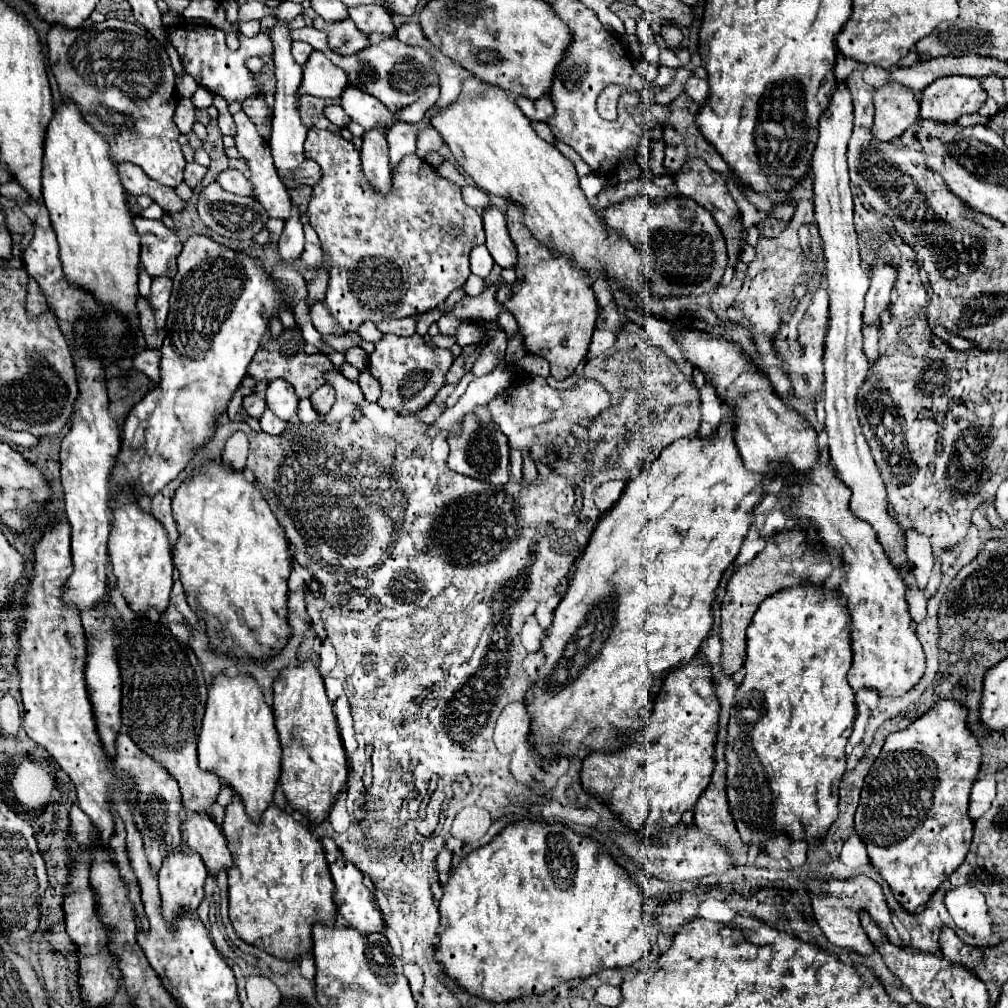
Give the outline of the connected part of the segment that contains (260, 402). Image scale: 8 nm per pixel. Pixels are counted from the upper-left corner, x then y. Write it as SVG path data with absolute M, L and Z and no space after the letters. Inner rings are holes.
M252 392L252 394L244 396L244 408L252 418L260 418L262 412L266 410L266 400L264 400L264 396Z

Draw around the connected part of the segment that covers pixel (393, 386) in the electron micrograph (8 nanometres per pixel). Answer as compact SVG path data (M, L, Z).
M384 334L376 342L374 352L368 356L368 368L372 376L380 382L382 394L378 404L396 412L418 412L432 402L436 392L444 386L444 376L452 366L452 352L446 348L434 348L424 342L422 336L414 334L408 338Z

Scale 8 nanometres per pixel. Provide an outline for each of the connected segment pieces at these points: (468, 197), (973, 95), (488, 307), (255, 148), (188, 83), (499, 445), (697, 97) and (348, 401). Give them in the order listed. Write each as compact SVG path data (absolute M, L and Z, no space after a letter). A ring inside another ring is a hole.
M464 186L464 188L462 188L462 196L464 196L464 202L466 202L468 206L472 206L474 210L478 210L478 212L482 212L482 210L488 208L488 206L492 206L488 194L486 194L484 190L476 188L476 186Z
M948 76L932 82L920 100L920 116L934 122L956 122L964 114L976 112L988 94L978 78Z
M494 288L484 290L480 296L464 296L464 302L460 302L460 306L456 306L456 310L452 310L452 314L456 314L456 318L480 318L480 320L496 320L500 314L500 308L494 300Z
M242 110L234 114L234 122L236 122L236 128L238 128L236 148L238 148L238 152L248 160L248 166L250 172L252 172L252 174L250 174L250 182L252 182L252 186L254 186L254 198L264 206L264 210L268 212L270 218L286 220L288 214L290 214L290 210L292 210L292 202L290 202L288 190L284 190L284 184L282 184L280 178L278 178L271 151L268 150L268 144L258 136L256 126L250 122L250 118L248 118Z
M184 74L182 78L176 78L176 88L178 88L178 94L180 94L180 96L190 98L190 96L198 90L198 84L194 82L194 78L192 78L192 76Z
M480 406L480 410L474 410L474 414L468 414L464 422L460 422L460 436L448 438L450 442L450 458L448 468L460 474L466 474L470 478L486 480L492 484L506 484L508 482L508 438L504 438L502 430L492 422L492 416L488 414L486 406Z
M690 76L684 82L684 92L696 102L696 104L704 104L704 100L708 98L708 82L696 76Z
M334 368L330 372L324 372L324 378L336 390L336 404L324 416L324 420L326 420L326 424L338 424L344 416L354 414L354 410L362 404L364 396L362 396L362 390L360 390L358 382L348 380L338 368Z

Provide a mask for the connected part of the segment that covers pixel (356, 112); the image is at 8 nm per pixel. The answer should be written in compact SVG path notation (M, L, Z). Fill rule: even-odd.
M348 86L340 98L340 106L350 116L350 120L358 122L364 130L376 128L376 122L398 122L392 112L370 94L360 92L354 86Z

